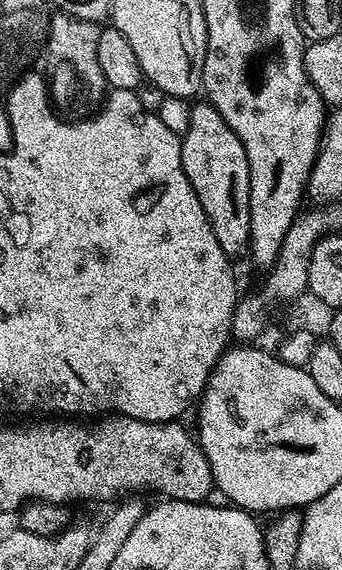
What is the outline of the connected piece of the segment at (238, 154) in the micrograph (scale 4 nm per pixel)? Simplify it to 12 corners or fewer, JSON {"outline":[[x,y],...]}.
{"outline":[[206,99],[181,163],[221,251],[251,248],[249,159]]}

